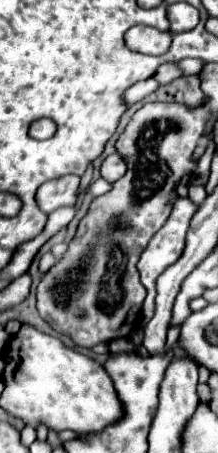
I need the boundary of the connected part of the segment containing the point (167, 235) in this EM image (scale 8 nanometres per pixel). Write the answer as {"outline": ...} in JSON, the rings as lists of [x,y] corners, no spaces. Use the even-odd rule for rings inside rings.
{"outline":[[[178,199],[174,203],[174,209],[172,209],[172,215],[170,219],[166,221],[166,225],[150,239],[148,247],[144,249],[142,253],[142,259],[138,261],[138,271],[140,271],[140,277],[142,277],[142,285],[146,287],[148,295],[146,295],[146,301],[144,301],[144,309],[142,309],[142,325],[150,321],[150,317],[154,315],[154,297],[156,297],[156,279],[164,273],[164,269],[168,265],[172,265],[174,261],[178,261],[178,257],[182,255],[182,245],[186,245],[186,231],[190,227],[190,217],[198,211],[198,205],[194,205],[190,199]]]}

